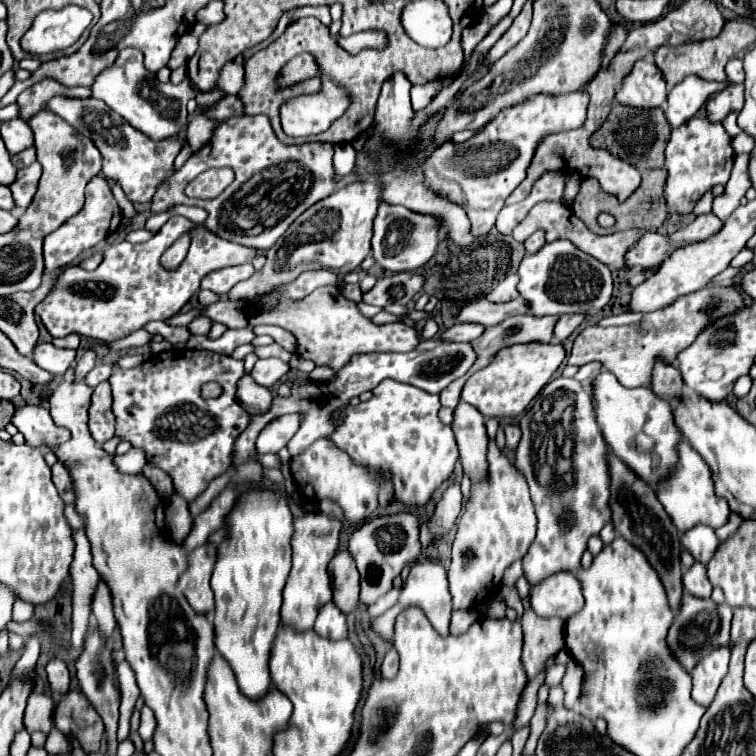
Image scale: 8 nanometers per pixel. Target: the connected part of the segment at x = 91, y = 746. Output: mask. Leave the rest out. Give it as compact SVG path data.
M69 690L61 696L57 710L55 710L55 726L63 732L71 732L75 738L79 738L81 746L87 752L101 752L101 740L103 740L103 720L83 696L83 692Z

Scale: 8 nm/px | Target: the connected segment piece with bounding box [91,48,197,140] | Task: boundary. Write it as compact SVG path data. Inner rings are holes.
M125 48L119 54L119 60L107 72L101 72L93 84L93 98L103 100L113 112L121 114L133 128L145 132L151 140L167 140L177 134L183 134L189 126L187 103L195 98L197 89L190 79L178 85L161 84L155 80L153 72L143 68L143 56L135 48Z

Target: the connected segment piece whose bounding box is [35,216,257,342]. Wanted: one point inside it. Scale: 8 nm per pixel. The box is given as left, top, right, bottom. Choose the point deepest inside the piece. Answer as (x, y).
(129, 288)

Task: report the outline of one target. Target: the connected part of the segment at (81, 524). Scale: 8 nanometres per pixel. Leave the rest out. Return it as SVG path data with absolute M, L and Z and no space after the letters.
M67 506L65 512L67 512L67 520L69 520L69 524L71 524L75 530L85 530L85 518L83 518L73 506Z

